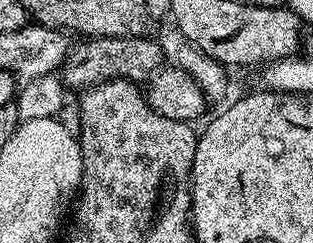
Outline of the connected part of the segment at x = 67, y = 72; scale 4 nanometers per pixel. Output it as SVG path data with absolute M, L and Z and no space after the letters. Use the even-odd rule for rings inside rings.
M99 35L83 40L83 45L76 44L69 50L65 61L60 66L60 78L67 90L85 91L91 85L102 81L149 82L150 78L163 68L162 49L153 41L153 36L127 37L125 35Z

